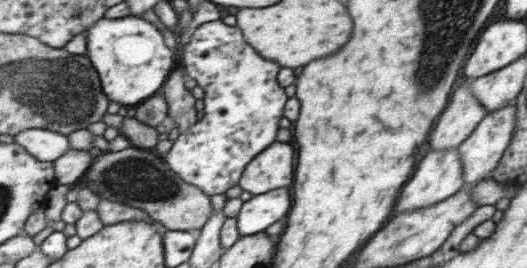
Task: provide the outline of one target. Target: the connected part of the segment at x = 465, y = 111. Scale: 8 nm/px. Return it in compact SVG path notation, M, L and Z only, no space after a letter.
M462 81L455 88L444 112L437 118L437 125L434 126L428 141L428 150L457 148L473 133L485 115L485 107L471 92L469 81Z

